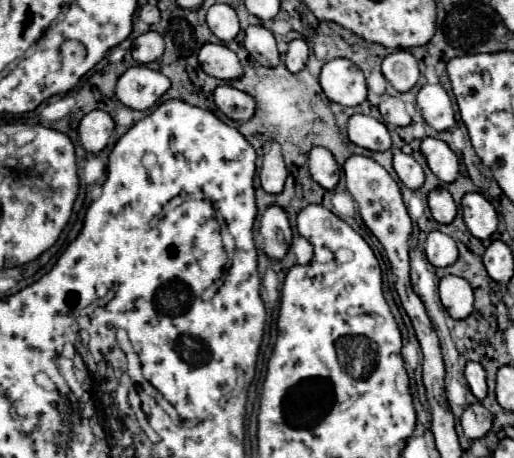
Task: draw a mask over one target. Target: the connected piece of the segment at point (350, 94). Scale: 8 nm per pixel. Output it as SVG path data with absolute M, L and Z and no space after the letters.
M335 58L323 66L319 84L327 98L341 106L359 106L367 98L363 72L345 58Z

